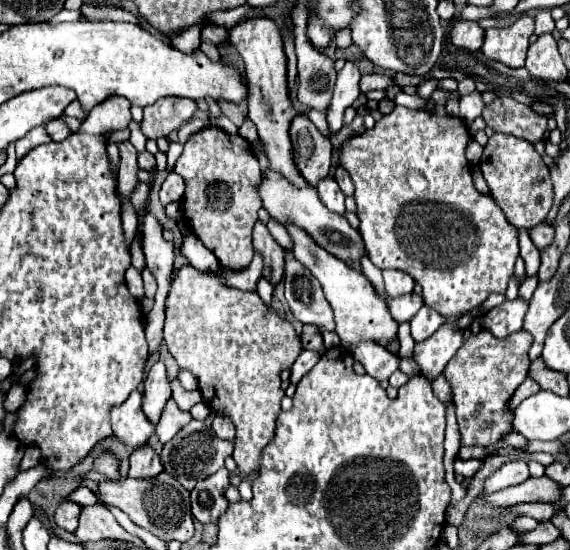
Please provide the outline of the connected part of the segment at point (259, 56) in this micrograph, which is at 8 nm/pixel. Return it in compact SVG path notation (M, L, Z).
M254 17L246 19L240 25L232 29L230 35L232 43L240 51L248 75L248 89L250 89L250 99L248 99L248 113L252 123L258 129L258 137L266 143L266 153L270 167L282 173L288 181L294 185L304 187L306 181L300 177L296 171L296 165L292 161L292 143L290 143L290 123L296 117L296 111L290 103L288 97L288 87L286 87L286 55L284 55L284 45L282 45L282 35L278 25L268 19L268 17Z

